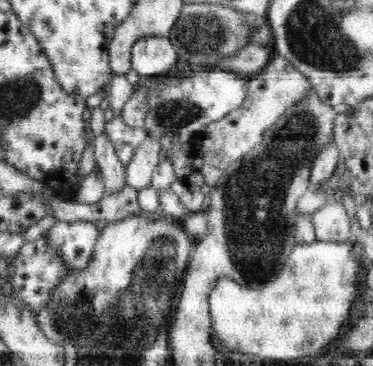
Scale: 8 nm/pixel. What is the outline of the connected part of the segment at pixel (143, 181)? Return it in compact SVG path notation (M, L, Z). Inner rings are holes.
M148 133L145 139L136 147L129 163L126 163L127 185L137 191L151 186L152 175L156 170L161 149L161 142Z

